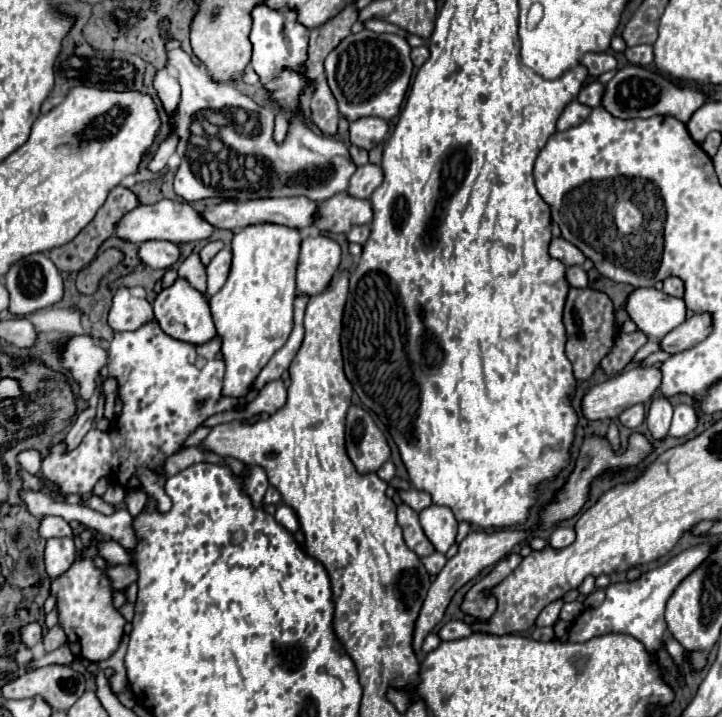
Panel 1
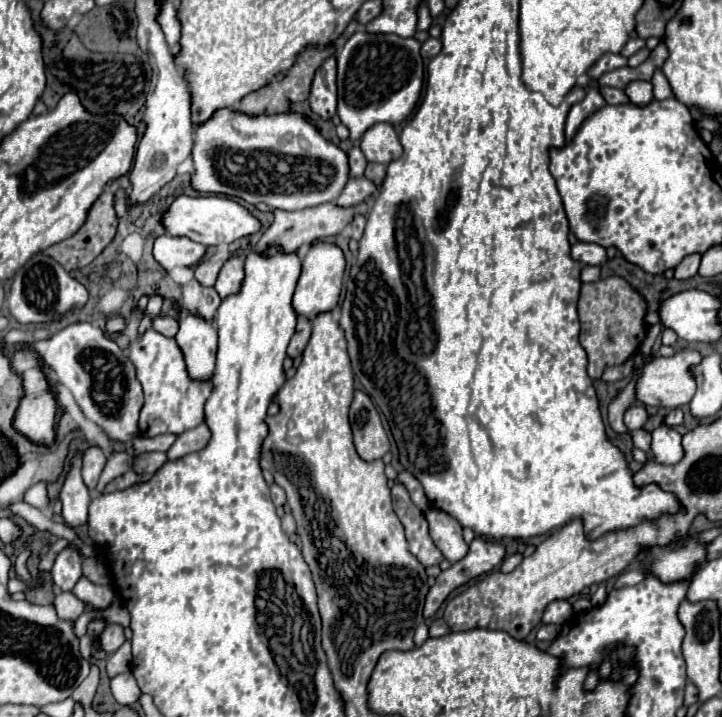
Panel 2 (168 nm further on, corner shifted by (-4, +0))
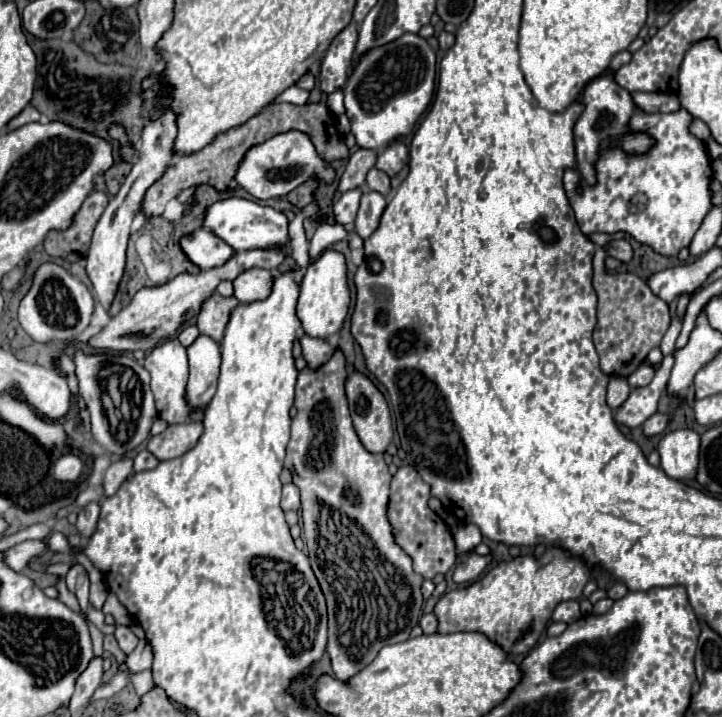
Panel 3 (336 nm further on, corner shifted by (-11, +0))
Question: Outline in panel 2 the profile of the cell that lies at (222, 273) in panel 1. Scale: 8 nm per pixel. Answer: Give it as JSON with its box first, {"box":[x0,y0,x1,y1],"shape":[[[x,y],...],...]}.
{"box":[214,256,244,298],"shape":[[[232,256],[224,262],[218,280],[214,284],[216,292],[220,294],[220,298],[226,298],[228,294],[234,294],[240,288],[240,282],[244,278],[244,270],[242,270],[244,258],[242,256]]]}

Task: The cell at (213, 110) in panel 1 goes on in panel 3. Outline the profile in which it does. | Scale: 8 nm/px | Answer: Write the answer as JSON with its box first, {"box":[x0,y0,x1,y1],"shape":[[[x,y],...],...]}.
{"box":[235,130,335,200],"shape":[[[291,130],[287,134],[277,134],[275,138],[259,146],[253,146],[245,154],[235,174],[235,184],[245,188],[255,198],[267,200],[267,198],[285,198],[291,190],[295,190],[295,186],[303,184],[311,176],[319,178],[321,182],[333,182],[335,170],[317,156],[311,140],[305,134]]]}

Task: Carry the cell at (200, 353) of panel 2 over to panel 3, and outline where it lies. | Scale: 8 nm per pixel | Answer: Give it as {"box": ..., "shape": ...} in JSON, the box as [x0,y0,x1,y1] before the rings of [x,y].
{"box":[185,336,221,410],"shape":[[[199,336],[189,348],[189,382],[185,400],[191,410],[205,410],[217,390],[221,350],[219,344],[207,336]]]}

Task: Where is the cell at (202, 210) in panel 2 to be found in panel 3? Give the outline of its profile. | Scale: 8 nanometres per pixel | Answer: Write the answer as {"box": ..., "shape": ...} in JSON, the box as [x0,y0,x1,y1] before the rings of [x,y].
{"box":[205,198,289,252],"shape":[[[227,198],[209,206],[205,214],[205,226],[211,228],[219,238],[223,238],[235,250],[269,250],[277,248],[289,252],[289,220],[283,212],[271,206],[261,206],[245,198]]]}

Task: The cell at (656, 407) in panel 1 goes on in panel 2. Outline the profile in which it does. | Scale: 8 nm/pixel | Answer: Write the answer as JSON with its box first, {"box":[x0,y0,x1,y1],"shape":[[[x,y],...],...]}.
{"box":[652,424,684,464],"shape":[[[660,424],[652,432],[652,456],[656,458],[656,462],[676,464],[684,456],[680,440],[682,440],[682,436],[676,430],[672,430],[666,424]]]}

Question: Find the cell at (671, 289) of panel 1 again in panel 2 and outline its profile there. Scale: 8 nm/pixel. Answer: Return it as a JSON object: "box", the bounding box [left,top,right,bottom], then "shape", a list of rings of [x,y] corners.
{"box":[674,254,700,280],"shape":[[[694,254],[692,258],[684,258],[684,262],[680,262],[680,266],[676,266],[674,278],[676,280],[688,280],[688,278],[696,276],[698,266],[700,266],[700,256],[698,254]]]}

